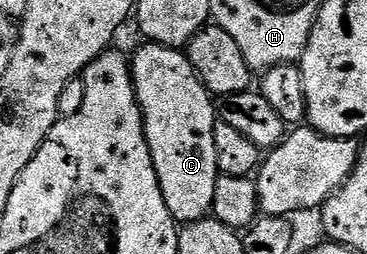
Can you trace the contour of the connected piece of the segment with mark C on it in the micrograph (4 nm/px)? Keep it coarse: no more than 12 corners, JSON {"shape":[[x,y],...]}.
{"shape":[[180,49],[130,74],[175,222],[211,216],[216,101]]}

